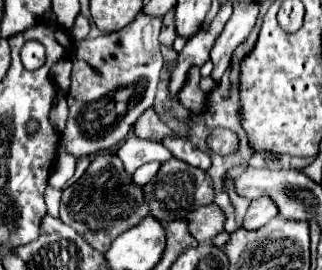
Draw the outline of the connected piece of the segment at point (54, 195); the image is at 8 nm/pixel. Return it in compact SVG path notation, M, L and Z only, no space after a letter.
M48 187L48 191L46 191L46 205L48 205L48 213L52 215L52 217L58 217L58 203L60 203L60 191L58 189L50 189Z

